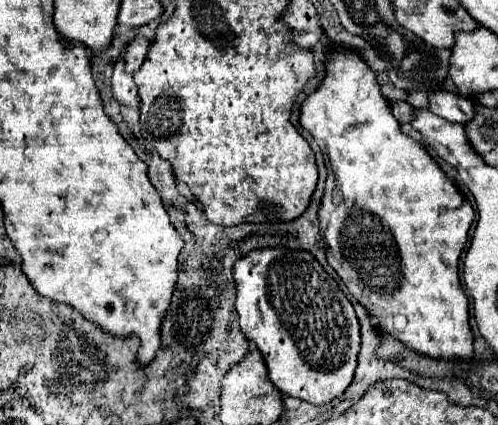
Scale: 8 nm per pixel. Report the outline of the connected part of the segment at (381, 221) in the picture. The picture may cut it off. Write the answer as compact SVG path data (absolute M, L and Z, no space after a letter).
M331 45L329 49L331 49L331 53L329 53L329 61L327 61L327 75L325 75L323 83L319 85L319 89L303 101L301 119L299 119L301 127L305 127L313 135L313 139L317 143L321 143L323 151L329 155L329 165L333 171L333 177L327 179L329 183L325 185L325 193L323 193L323 199L319 205L319 221L321 221L321 229L323 229L327 261L337 271L337 275L343 279L349 293L375 317L381 333L387 333L387 335L399 339L407 349L427 355L431 359L471 361L473 359L473 333L469 327L469 297L465 295L461 281L459 281L459 255L461 255L463 247L467 245L467 235L469 235L469 227L475 219L475 211L473 211L471 203L463 197L463 193L455 187L455 183L449 181L447 175L439 169L439 165L425 151L425 147L401 133L399 121L393 117L387 99L379 91L375 73L363 63L363 59L355 51L339 47L339 45Z

